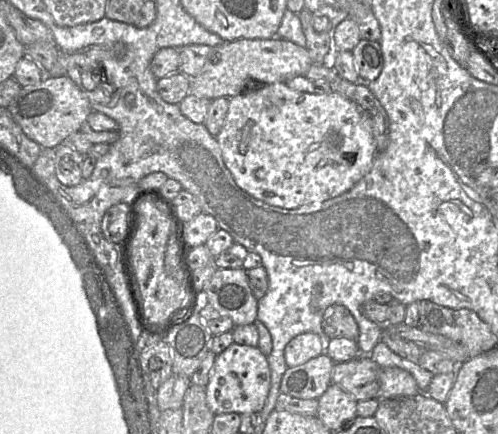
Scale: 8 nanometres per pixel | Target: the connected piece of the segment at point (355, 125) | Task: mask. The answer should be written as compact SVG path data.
M251 80L243 87L239 95L225 98L229 98L227 115L221 131L215 137L221 149L223 161L231 172L236 184L252 197L267 205L282 209L296 209L308 204L324 201L351 188L372 168L378 152L371 127L369 126L369 118L361 114L352 101L335 91L328 94L313 94L292 90L288 87L287 82L264 84L259 80Z

